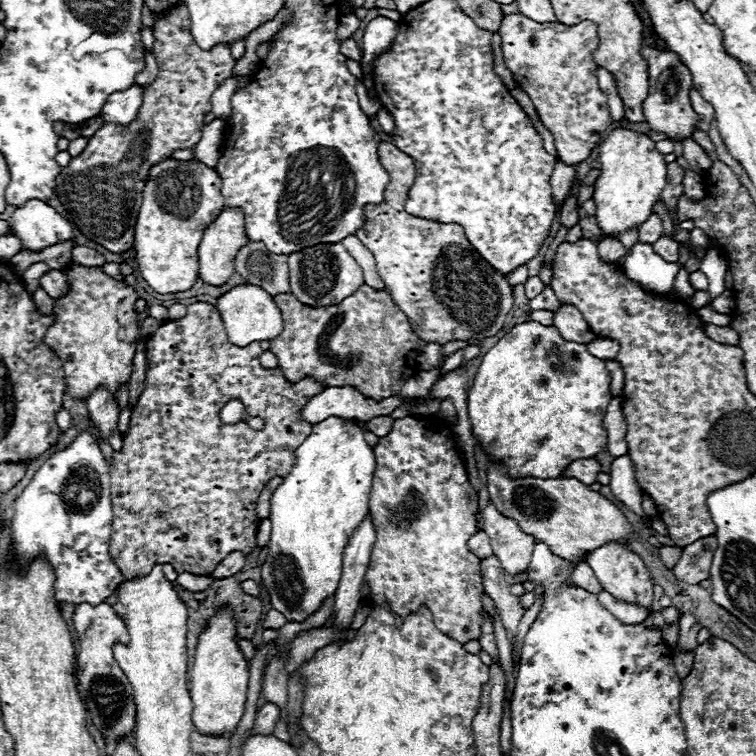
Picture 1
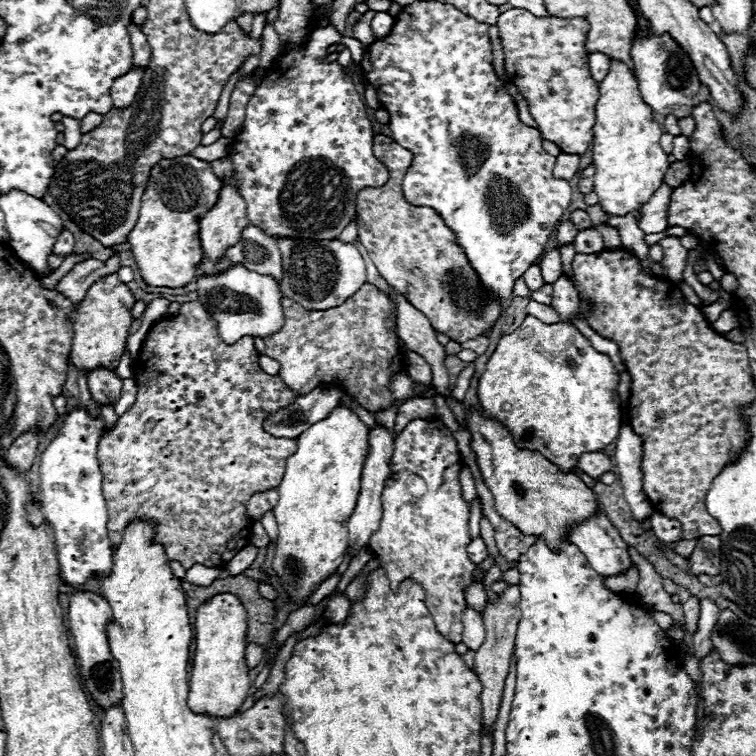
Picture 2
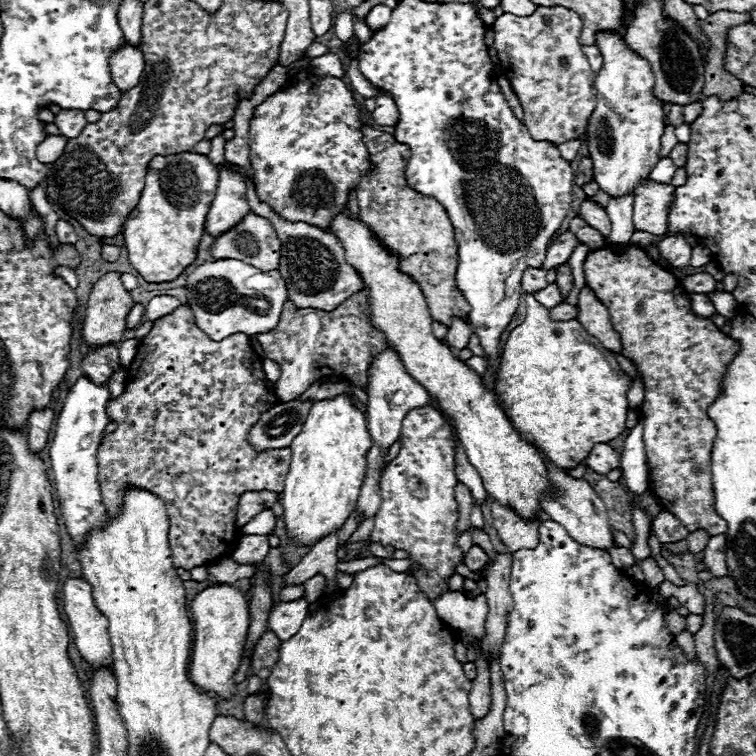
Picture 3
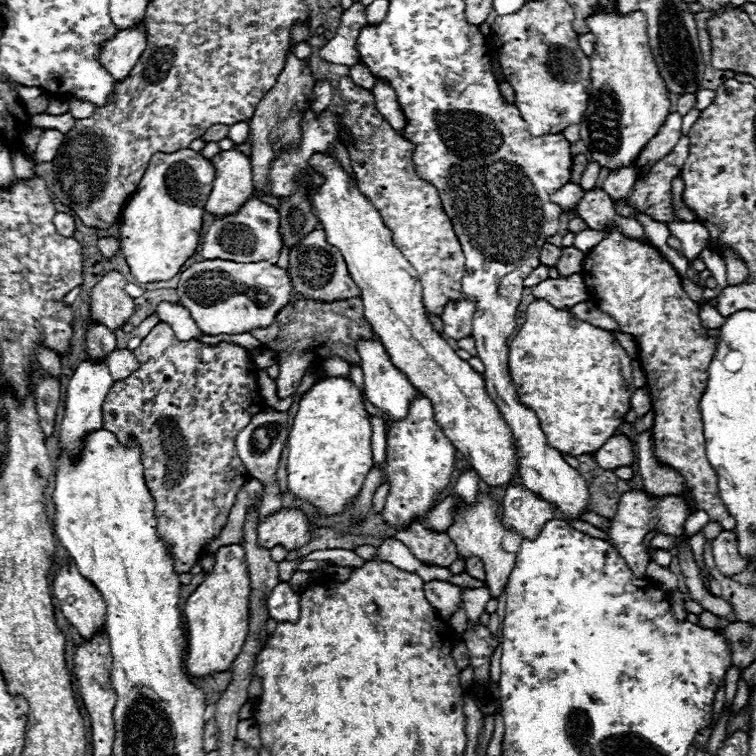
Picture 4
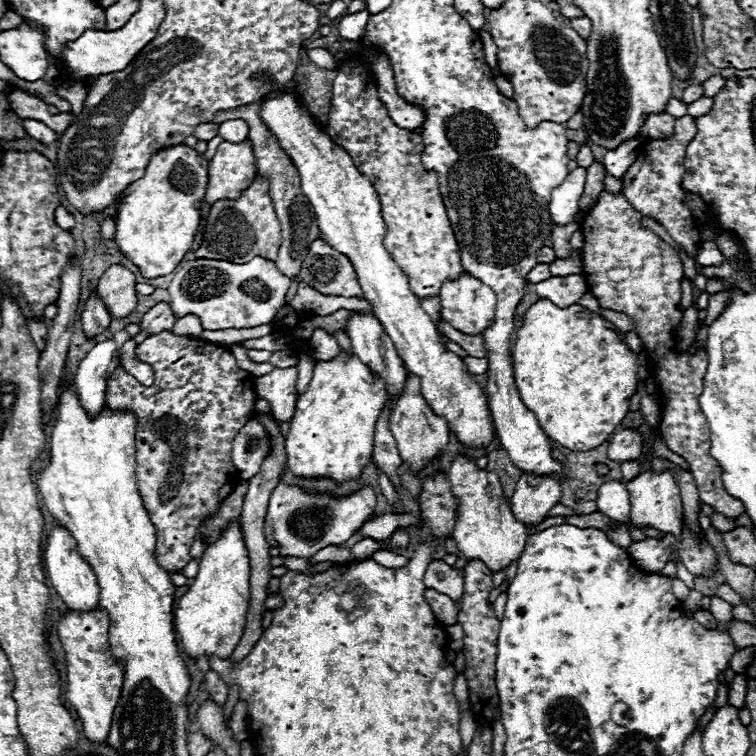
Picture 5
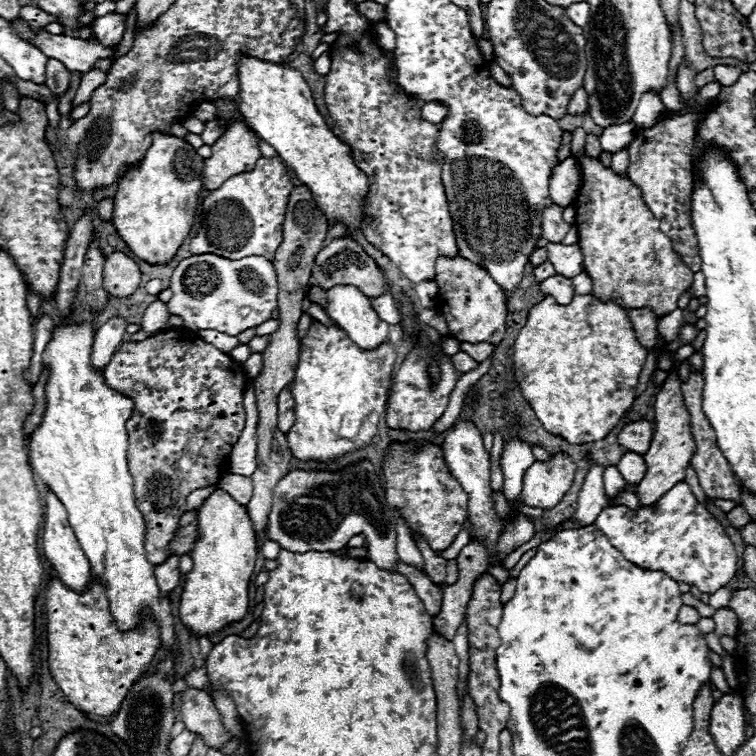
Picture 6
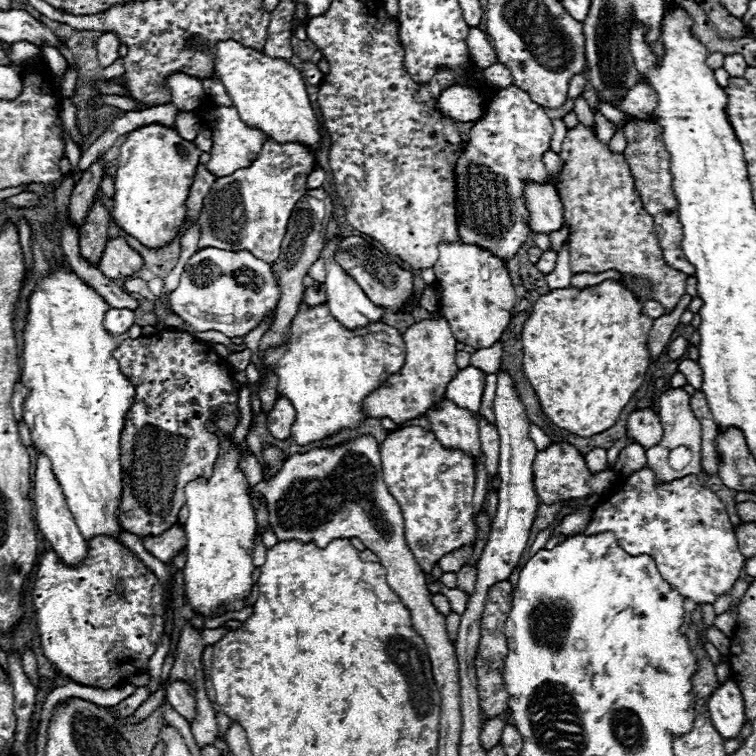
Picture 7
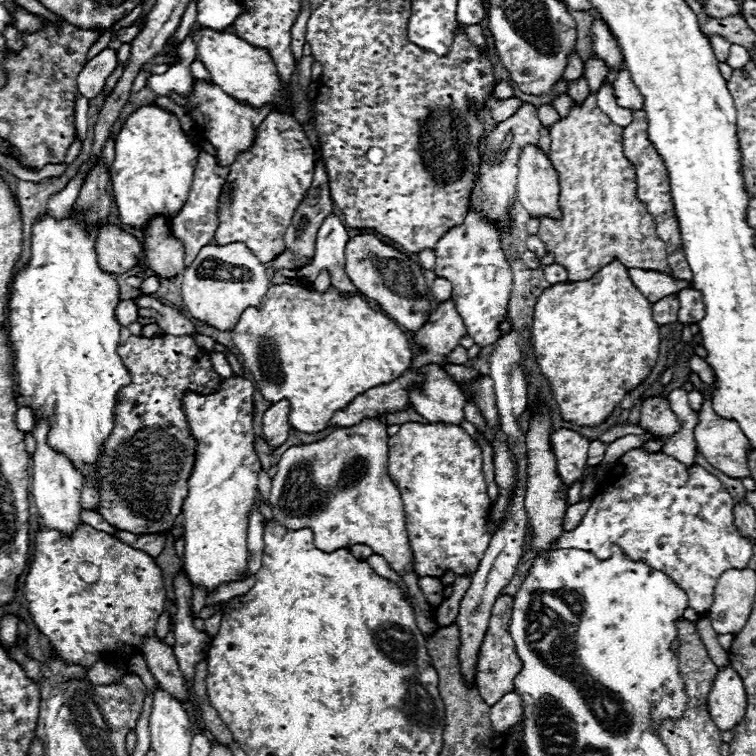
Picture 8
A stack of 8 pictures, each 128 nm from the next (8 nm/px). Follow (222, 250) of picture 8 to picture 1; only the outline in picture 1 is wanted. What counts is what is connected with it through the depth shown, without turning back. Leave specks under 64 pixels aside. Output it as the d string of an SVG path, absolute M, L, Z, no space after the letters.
M250 282L238 284L232 290L228 290L226 294L222 294L216 300L216 310L222 316L228 340L236 346L246 346L250 342L258 342L258 340L272 340L282 332L282 326L284 326L284 320L274 302L274 296L270 296L260 286L254 286Z

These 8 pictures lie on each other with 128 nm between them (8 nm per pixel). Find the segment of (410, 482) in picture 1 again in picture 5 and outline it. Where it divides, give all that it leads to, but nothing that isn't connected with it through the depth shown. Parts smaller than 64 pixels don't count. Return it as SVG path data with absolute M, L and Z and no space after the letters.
M412 374L408 376L404 390L390 412L390 432L396 438L396 446L398 446L402 460L408 462L408 466L412 470L422 470L426 464L434 462L434 458L440 456L442 450L446 448L448 424L446 424L444 416L436 416L432 412L430 404L420 394L420 378L418 376L412 376Z

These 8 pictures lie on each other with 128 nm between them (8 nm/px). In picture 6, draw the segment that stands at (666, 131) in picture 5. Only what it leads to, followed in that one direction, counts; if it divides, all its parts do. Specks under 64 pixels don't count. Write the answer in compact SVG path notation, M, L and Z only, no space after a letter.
M644 92L644 96L640 98L640 104L632 116L632 122L640 128L648 128L648 126L660 122L664 116L666 116L666 108L660 100L660 94Z

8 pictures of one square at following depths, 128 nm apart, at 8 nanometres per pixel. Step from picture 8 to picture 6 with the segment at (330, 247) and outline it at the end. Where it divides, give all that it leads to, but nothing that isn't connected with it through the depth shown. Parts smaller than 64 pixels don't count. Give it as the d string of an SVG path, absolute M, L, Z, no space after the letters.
M338 284L326 290L328 304L324 312L332 318L354 344L364 350L380 346L388 336L388 324L378 318L368 296L364 296L356 286Z

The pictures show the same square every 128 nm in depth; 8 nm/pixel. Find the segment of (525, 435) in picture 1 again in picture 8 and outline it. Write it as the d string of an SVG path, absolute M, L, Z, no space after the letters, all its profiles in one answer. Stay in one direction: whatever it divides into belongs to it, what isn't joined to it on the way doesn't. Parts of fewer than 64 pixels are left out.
M612 260L588 280L554 284L538 296L532 324L532 346L538 366L550 382L562 418L580 426L598 426L628 392L648 378L660 350L660 326L652 318L652 302L632 284L628 268L618 260Z

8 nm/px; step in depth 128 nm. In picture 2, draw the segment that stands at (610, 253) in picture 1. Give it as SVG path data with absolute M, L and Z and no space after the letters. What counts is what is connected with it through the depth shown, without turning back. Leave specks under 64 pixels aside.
M600 224L596 230L602 234L602 240L604 240L604 248L606 248L606 250L620 250L620 248L622 248L620 236L618 236L618 232L616 232L612 226Z

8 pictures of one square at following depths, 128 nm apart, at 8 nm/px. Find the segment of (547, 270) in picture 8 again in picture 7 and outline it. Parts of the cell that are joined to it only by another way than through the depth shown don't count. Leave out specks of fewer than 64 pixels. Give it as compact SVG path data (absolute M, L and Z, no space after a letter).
M562 250L558 254L556 260L556 268L546 274L546 284L550 290L556 288L568 288L570 286L570 278L572 278L572 270L570 270L570 258L568 258L568 250Z

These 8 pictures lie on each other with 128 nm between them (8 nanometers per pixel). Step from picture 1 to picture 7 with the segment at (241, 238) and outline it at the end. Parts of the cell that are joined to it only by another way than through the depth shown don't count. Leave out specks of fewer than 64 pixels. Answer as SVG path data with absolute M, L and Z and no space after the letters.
M204 102L198 108L198 116L200 122L212 130L212 152L210 152L210 162L206 164L206 168L214 174L214 176L228 176L240 168L246 168L248 164L252 164L252 160L256 160L256 156L262 150L262 144L266 140L264 132L260 132L260 128L252 128L248 124L244 124L238 116L238 112L234 110L234 106L218 106L216 102Z

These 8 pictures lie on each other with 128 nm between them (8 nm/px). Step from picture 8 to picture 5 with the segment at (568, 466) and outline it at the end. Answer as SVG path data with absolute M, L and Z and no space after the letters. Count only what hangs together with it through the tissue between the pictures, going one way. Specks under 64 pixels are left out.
M522 474L510 498L510 510L524 524L538 524L548 510L558 504L562 486L554 476Z

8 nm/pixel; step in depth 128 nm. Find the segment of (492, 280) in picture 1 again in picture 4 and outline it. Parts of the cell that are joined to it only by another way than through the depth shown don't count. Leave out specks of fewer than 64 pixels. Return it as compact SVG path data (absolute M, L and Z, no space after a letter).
M350 76L340 78L338 94L344 100L344 114L340 126L350 130L352 146L348 154L360 192L370 198L374 208L380 212L384 224L392 230L394 244L402 250L406 260L416 268L422 282L422 302L430 314L442 314L450 300L460 300L460 278L464 276L464 254L454 234L452 222L446 216L436 188L422 180L412 162L416 144L396 132L376 110L374 96L354 84Z

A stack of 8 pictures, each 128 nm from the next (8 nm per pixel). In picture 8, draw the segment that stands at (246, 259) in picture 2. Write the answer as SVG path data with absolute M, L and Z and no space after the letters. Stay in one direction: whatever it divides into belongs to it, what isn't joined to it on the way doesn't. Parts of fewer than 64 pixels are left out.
M270 112L260 128L250 150L242 152L230 168L220 196L216 244L244 242L260 262L274 260L284 250L284 232L294 210L312 184L314 148L300 122L292 114Z

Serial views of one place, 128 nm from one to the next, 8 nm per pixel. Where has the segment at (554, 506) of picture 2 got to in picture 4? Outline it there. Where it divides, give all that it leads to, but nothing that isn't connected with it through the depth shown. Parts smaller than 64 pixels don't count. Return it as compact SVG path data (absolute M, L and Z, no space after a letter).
M312 154L308 166L324 176L324 184L312 192L310 200L316 208L322 230L326 232L326 240L344 256L348 272L360 288L364 316L390 354L394 366L402 370L414 388L432 402L436 422L458 454L464 456L484 482L490 486L514 482L514 478L518 478L518 460L512 432L488 396L484 378L466 360L458 358L442 334L428 322L418 274L392 244L390 228L382 222L378 210L360 192L356 180L350 178L334 156Z

